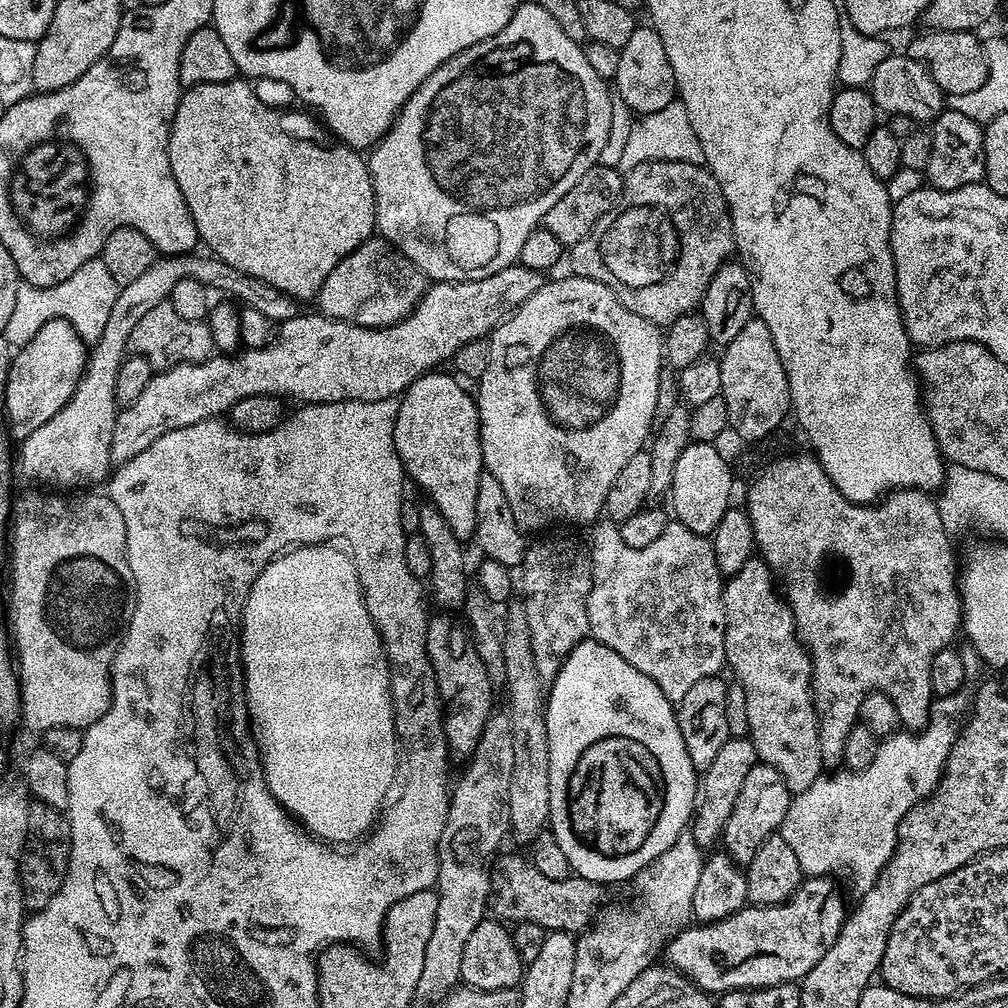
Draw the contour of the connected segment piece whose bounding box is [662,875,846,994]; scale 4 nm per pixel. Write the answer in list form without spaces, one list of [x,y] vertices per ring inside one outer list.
[[[831,875],[826,876],[810,876],[801,880],[788,900],[782,901],[780,904],[757,904],[755,906],[745,906],[738,909],[736,913],[730,914],[724,920],[714,921],[712,924],[700,924],[697,926],[689,926],[683,932],[672,937],[668,941],[662,956],[668,959],[667,963],[671,965],[675,971],[681,972],[687,980],[691,980],[697,988],[709,994],[723,994],[726,992],[740,992],[743,988],[769,988],[770,986],[778,986],[779,984],[791,984],[804,979],[806,973],[814,970],[814,966],[818,966],[818,962],[822,962],[822,954],[826,954],[826,950],[830,950],[830,946],[834,946],[834,942],[838,938],[838,934],[842,930],[846,919],[846,909],[844,910],[844,896],[840,893],[840,888],[835,884],[837,881]]]

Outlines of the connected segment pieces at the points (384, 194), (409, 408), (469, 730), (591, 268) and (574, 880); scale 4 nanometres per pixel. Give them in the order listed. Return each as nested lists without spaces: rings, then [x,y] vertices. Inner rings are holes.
[[[521,2],[514,10],[510,22],[498,30],[490,38],[454,54],[447,60],[400,108],[396,121],[390,130],[367,153],[368,169],[374,182],[374,198],[376,199],[376,232],[415,264],[425,277],[432,282],[446,280],[481,280],[490,278],[490,274],[498,274],[506,266],[517,263],[520,251],[526,238],[534,229],[541,227],[546,210],[586,174],[600,163],[602,146],[606,146],[606,138],[610,138],[610,114],[612,113],[613,93],[609,85],[586,62],[586,54],[579,43],[566,37],[565,31],[558,26],[550,14],[535,2]]]
[[[433,370],[425,372],[424,375],[417,378],[411,386],[405,390],[399,397],[400,405],[398,406],[398,418],[394,422],[394,446],[398,450],[398,458],[404,467],[404,475],[409,481],[412,480],[425,492],[427,503],[432,504],[438,510],[438,514],[442,514],[442,518],[446,518],[446,526],[450,526],[450,530],[454,530],[454,534],[462,542],[468,542],[475,537],[476,534],[476,507],[478,506],[478,482],[480,481],[480,473],[485,471],[484,459],[482,458],[482,446],[480,445],[480,415],[476,409],[476,401],[471,391],[467,392],[463,388],[465,385],[461,383],[455,375],[447,376],[444,370]]]
[[[429,615],[428,629],[426,630],[426,650],[436,675],[436,688],[440,692],[444,710],[444,733],[448,743],[448,751],[453,757],[471,756],[478,746],[478,738],[491,718],[494,705],[492,693],[494,687],[486,672],[486,666],[478,658],[475,642],[469,629],[463,623],[456,624],[455,615]]]
[[[669,160],[642,162],[642,166],[634,166],[634,170],[630,170],[624,176],[622,194],[616,205],[606,214],[602,214],[602,218],[598,218],[598,222],[594,222],[590,234],[586,234],[586,238],[582,238],[582,242],[571,245],[570,260],[572,256],[572,268],[570,268],[570,272],[574,276],[590,278],[594,282],[602,282],[602,286],[609,288],[624,305],[630,310],[634,310],[634,314],[646,318],[654,325],[667,326],[673,324],[678,318],[685,316],[686,313],[695,312],[699,309],[700,299],[706,294],[706,286],[710,286],[710,278],[714,278],[714,274],[718,274],[718,270],[731,257],[728,255],[733,255],[735,246],[736,239],[732,233],[732,219],[728,213],[726,198],[718,186],[718,182],[704,164],[670,162]]]
[[[503,856],[495,861],[492,868],[490,912],[493,917],[504,922],[512,920],[513,925],[537,923],[554,932],[579,934],[585,931],[586,925],[597,911],[596,903],[600,900],[601,885],[592,884],[575,874],[564,880],[551,880],[535,868],[531,859]]]

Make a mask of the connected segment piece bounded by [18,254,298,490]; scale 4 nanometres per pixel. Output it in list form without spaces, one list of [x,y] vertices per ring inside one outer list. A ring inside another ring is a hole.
[[[211,254],[196,255],[157,258],[146,274],[120,288],[118,298],[114,298],[114,307],[110,309],[110,319],[102,330],[102,338],[98,338],[98,342],[91,345],[87,353],[84,373],[80,375],[70,402],[66,402],[66,406],[62,406],[62,410],[58,410],[58,414],[46,422],[46,426],[38,426],[34,434],[19,441],[18,472],[26,479],[33,480],[36,483],[33,485],[48,490],[88,490],[109,475],[113,467],[110,438],[114,434],[118,411],[114,382],[118,382],[118,370],[130,348],[128,339],[141,318],[154,310],[154,306],[165,303],[170,290],[174,290],[175,284],[182,282],[182,278],[194,278],[194,282],[202,282],[217,293],[229,292],[241,300],[239,303],[243,307],[258,310],[258,314],[273,322],[289,320],[298,315],[297,301],[274,290],[274,286],[234,270],[234,266],[217,260]]]

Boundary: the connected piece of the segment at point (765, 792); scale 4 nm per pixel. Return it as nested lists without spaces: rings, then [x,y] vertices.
[[[757,763],[750,774],[746,774],[742,791],[734,802],[734,811],[726,818],[722,837],[723,851],[727,852],[740,866],[746,866],[758,848],[783,825],[786,810],[792,805],[793,793],[789,792],[782,774],[774,766]]]

